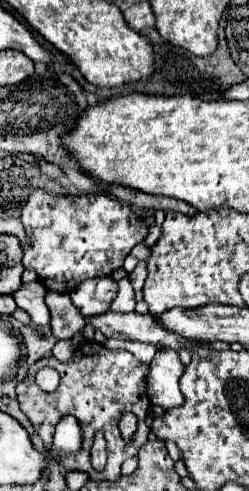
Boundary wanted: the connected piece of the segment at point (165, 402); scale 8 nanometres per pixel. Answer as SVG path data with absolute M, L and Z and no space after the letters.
M158 349L150 363L150 373L146 379L146 389L152 405L160 405L164 411L182 405L182 393L178 379L184 373L184 365L178 353L172 349Z

